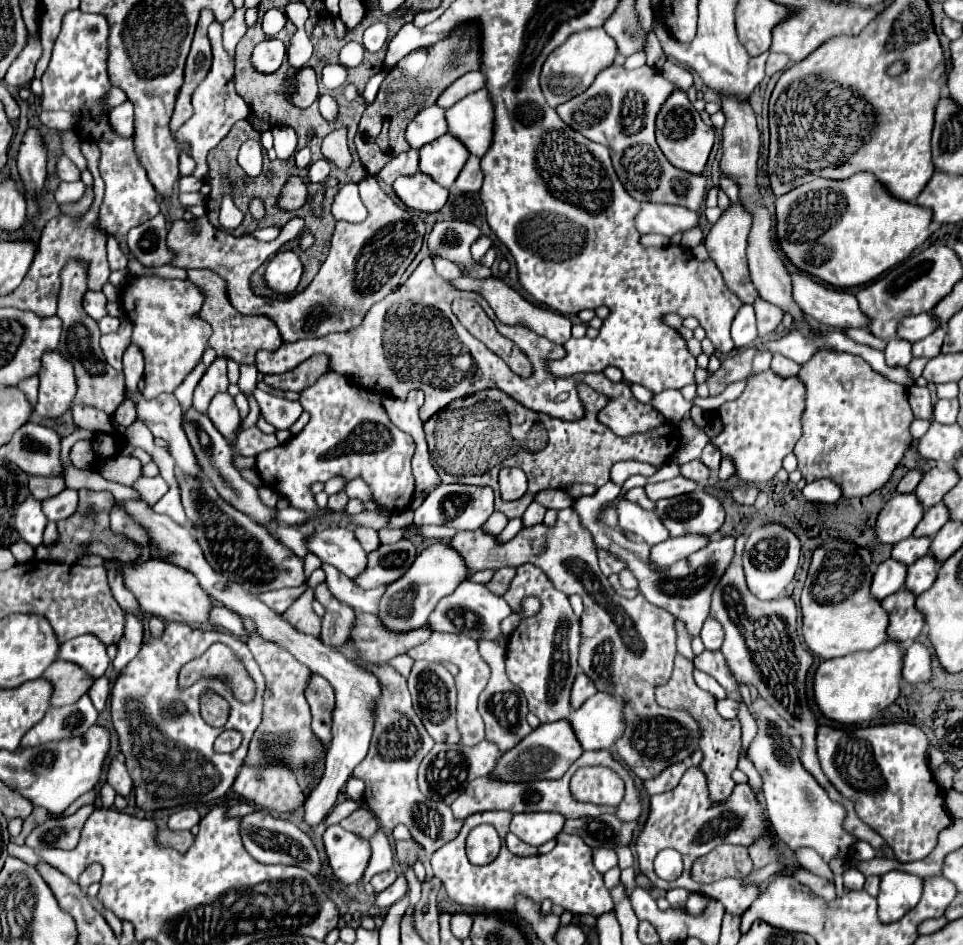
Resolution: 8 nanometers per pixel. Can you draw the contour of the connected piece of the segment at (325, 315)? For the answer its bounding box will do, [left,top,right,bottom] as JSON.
[167,177,425,341]

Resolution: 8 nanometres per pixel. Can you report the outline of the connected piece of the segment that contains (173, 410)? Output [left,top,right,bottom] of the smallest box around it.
[135,393,205,479]

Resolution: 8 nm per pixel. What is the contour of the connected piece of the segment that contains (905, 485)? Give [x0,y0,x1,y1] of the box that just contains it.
[897,469,923,493]

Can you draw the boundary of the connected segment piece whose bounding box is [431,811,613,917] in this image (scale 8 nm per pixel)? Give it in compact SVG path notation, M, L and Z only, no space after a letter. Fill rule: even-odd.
M507 811L475 813L465 819L463 829L459 831L459 837L455 837L455 841L449 841L431 855L433 873L443 881L443 887L453 903L469 909L515 911L517 897L529 897L533 903L539 905L545 899L549 899L553 905L561 905L565 911L579 915L599 917L613 909L613 899L603 883L603 875L595 869L591 861L591 847L583 839L579 839L577 835L561 833L557 839L557 847L551 853L517 857L505 847L505 835L510 832L511 817L513 813ZM479 823L491 823L497 829L503 843L497 859L483 867L471 865L466 855L467 833Z

